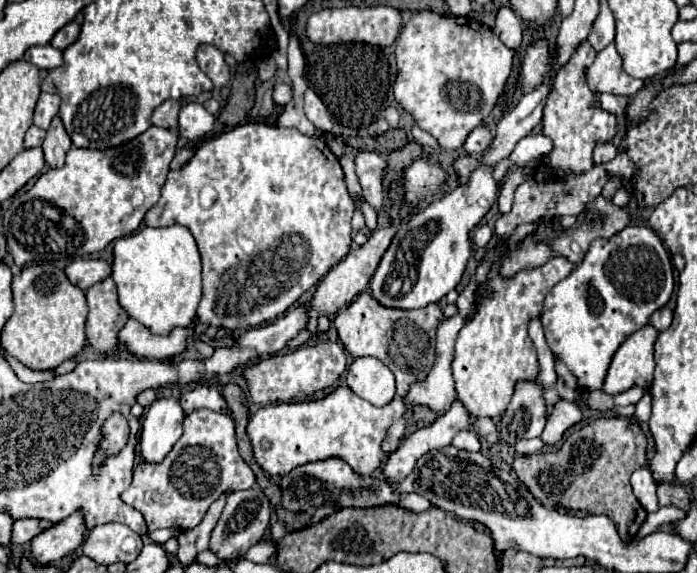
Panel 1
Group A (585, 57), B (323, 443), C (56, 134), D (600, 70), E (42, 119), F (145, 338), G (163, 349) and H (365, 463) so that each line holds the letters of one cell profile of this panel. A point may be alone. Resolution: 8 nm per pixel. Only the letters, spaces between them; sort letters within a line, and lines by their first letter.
A
B H
C
D
E
F G

